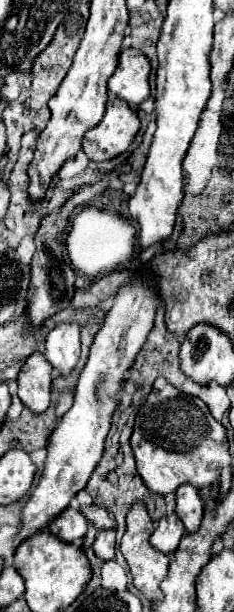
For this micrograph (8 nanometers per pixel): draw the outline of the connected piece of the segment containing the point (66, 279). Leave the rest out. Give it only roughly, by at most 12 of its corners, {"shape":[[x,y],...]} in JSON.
{"shape":[[84,185],[36,233],[26,317],[38,329],[70,305],[74,271],[64,229],[106,189]]}

